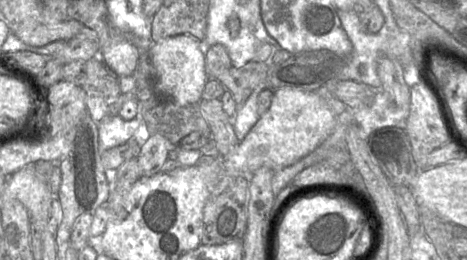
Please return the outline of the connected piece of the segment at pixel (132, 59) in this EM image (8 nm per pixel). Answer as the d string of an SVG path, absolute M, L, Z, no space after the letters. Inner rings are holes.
M111 41L101 48L99 57L117 77L133 75L139 64L139 50L128 41Z

